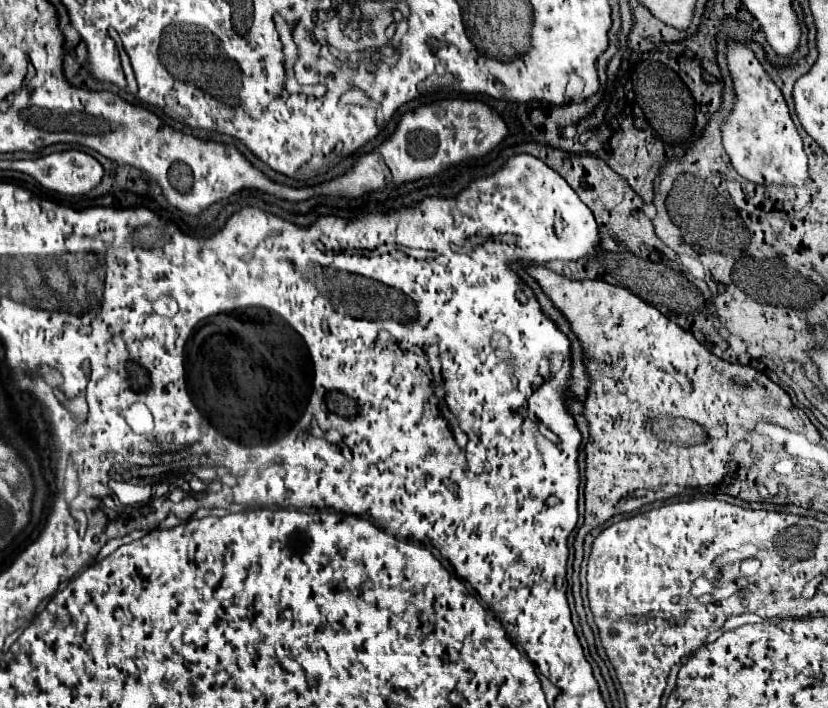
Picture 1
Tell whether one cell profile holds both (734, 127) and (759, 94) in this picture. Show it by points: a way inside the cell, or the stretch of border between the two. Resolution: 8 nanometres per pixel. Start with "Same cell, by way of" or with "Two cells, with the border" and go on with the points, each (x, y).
Same cell, by way of (734, 126)

